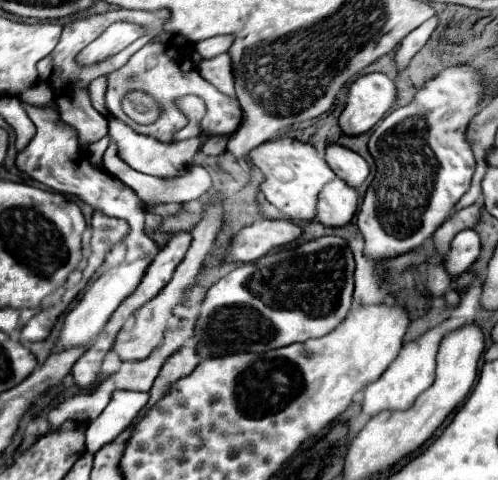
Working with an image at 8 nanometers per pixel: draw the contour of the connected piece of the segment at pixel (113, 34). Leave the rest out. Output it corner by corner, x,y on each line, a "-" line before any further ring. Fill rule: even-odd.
113,23
111,27
107,27
103,31
103,35
95,41
91,41
83,53
77,55
77,63
81,67
93,65
93,63
101,63
113,55
117,55
119,51
123,51
125,47
129,47
135,39
145,35
145,27
135,25
135,23

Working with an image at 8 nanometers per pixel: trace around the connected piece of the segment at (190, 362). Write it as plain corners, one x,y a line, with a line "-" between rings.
181,347
179,351
175,351
161,367
161,371
155,379
155,385
149,391
149,395
151,395
149,401
157,401
157,397
163,397
163,389
167,389
167,385
171,385
171,381
185,377
191,371
191,367
195,367
197,363
199,363
199,357
197,357
195,347

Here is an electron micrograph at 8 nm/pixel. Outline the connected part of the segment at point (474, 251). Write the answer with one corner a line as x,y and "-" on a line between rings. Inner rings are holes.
465,229
459,231
451,245
449,245
449,253
443,259
443,267
449,273
449,277
457,277
461,273
465,273
479,257
481,251
481,243
479,243
479,235
473,229

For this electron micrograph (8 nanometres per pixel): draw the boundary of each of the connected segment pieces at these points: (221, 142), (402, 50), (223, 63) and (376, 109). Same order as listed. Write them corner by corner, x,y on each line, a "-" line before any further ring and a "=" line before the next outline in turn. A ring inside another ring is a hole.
213,137
201,147
201,151
205,155
221,155
225,151
225,143
227,143
227,137
=
431,17
429,21
425,21
423,27
417,27
415,31
411,31
399,45
397,53
395,53
395,65
397,65
397,73
401,73
407,63
411,61
411,57
427,43
427,39
431,37
433,29
437,27
437,17
=
227,53
217,55
213,59
205,59
199,63
199,73
211,85
215,85
221,93
235,97
233,89
233,75
231,75
231,59
=
369,73
355,79
339,117
341,131
349,135
367,133
391,109
395,93
393,81
383,73

